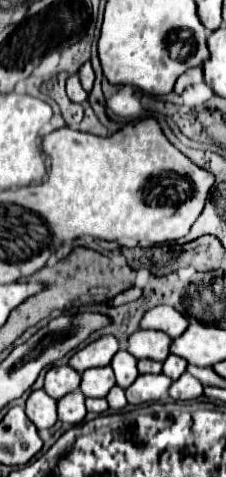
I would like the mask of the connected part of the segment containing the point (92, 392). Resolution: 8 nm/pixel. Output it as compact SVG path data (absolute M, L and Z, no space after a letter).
M111 367L89 369L81 375L81 391L85 397L105 397L115 385L115 375Z

